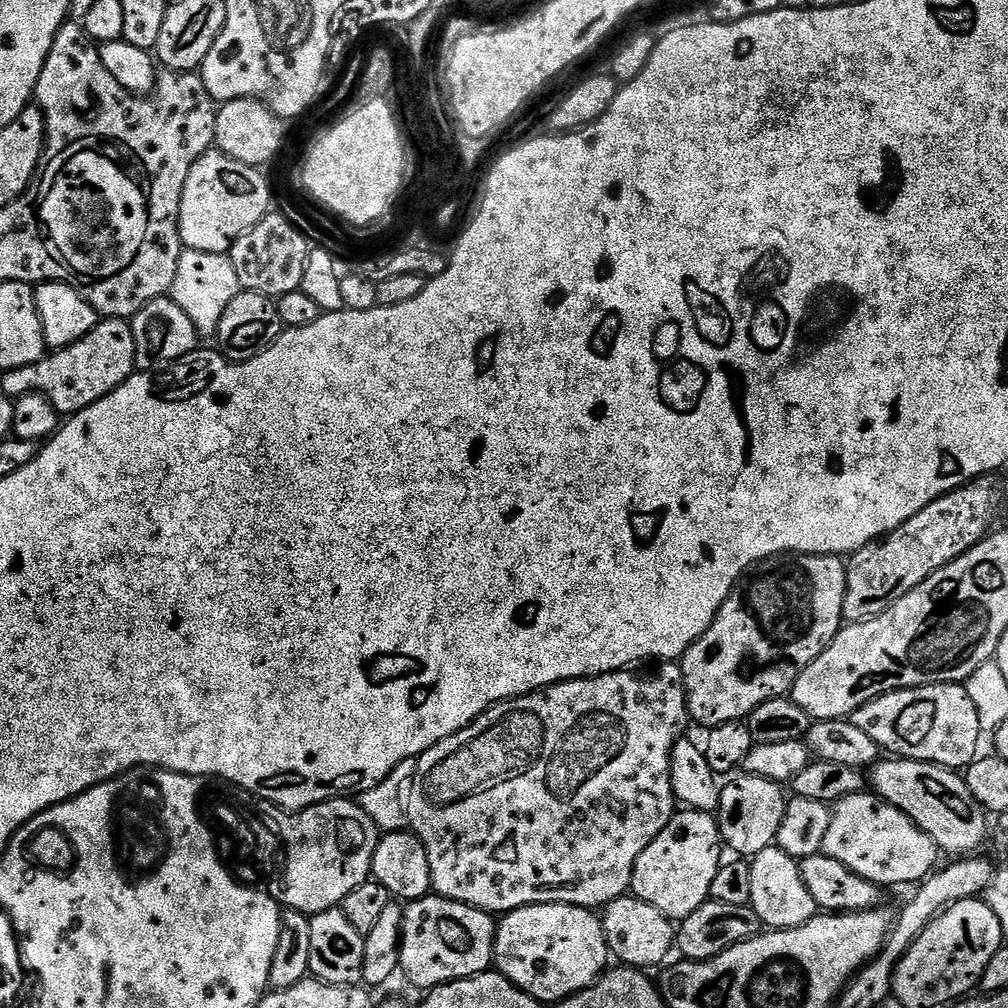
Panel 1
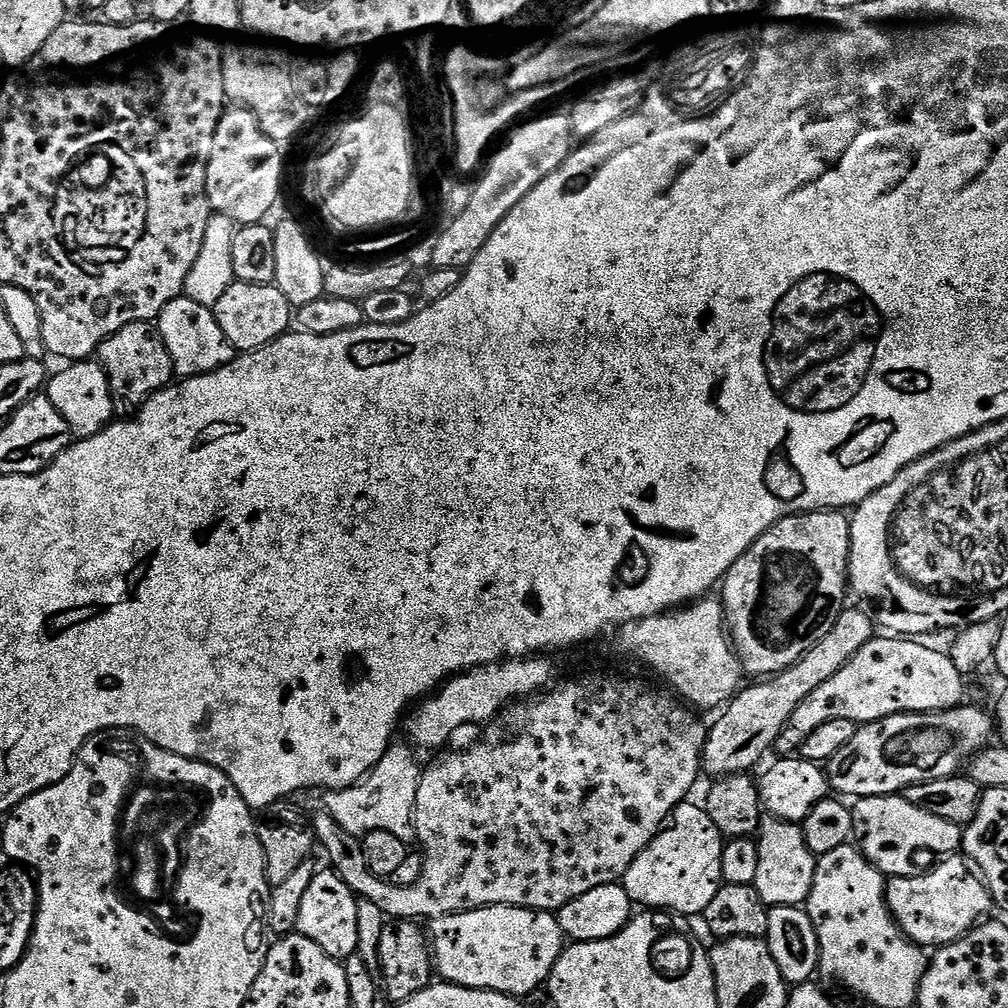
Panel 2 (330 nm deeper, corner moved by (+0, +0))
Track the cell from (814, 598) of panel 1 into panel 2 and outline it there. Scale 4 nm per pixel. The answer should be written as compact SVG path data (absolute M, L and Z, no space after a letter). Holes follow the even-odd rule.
M840 510L799 512L797 516L782 518L770 531L762 533L758 539L749 546L748 552L742 554L742 558L738 558L738 562L734 562L734 566L730 566L727 576L725 576L722 581L722 589L724 588L724 596L722 595L724 622L728 629L736 657L740 660L740 667L747 675L749 672L752 678L767 678L775 676L777 672L785 672L787 668L797 664L810 650L814 650L814 646L818 646L818 642L822 642L822 638L826 638L826 634L830 634L830 630L834 630L834 622L838 622L841 612L843 612L846 607L844 595L849 595L850 592L848 582L848 559L850 558L851 529L851 519Z

